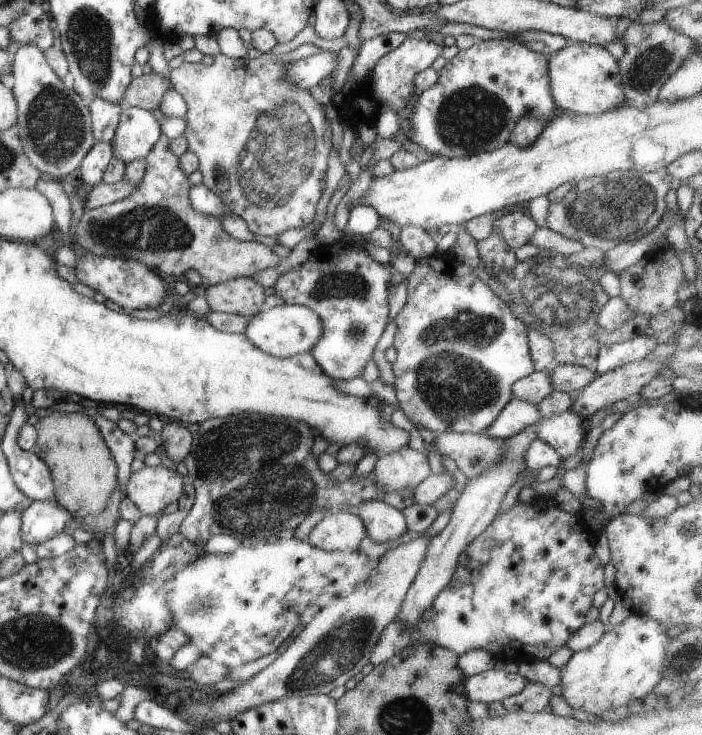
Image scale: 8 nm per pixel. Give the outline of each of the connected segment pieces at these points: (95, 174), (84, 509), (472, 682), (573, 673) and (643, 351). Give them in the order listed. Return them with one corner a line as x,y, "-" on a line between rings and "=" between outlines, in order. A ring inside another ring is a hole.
96,141
79,166
80,181
92,187
102,183
104,171
112,157
114,157
112,144
=
90,411
52,412
40,418
37,428
37,455
49,466
56,502
67,508
76,520
100,514
117,487
117,464
=
490,669
465,677
463,686
466,697
471,701
490,702
518,694
529,682
518,673
=
632,613
625,621
609,628
590,648
574,653
564,666
561,666
559,685
563,688
560,696
573,708
599,718
602,712
611,712
618,707
626,706
635,700
642,700
653,691
663,678
665,656
669,638
667,630
646,615
=
644,334
629,341
604,345
593,366
596,376
650,356
657,346
657,336

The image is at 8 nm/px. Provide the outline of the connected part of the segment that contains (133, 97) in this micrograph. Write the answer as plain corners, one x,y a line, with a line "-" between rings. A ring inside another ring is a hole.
152,71
150,76
132,79
122,100
122,105
125,108
138,107
152,112
161,106
164,93
170,88
169,76
165,77

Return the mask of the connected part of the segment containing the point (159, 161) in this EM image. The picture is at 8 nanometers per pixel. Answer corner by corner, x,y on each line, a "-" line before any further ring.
162,135
154,148
145,156
146,174
140,184
122,200
99,206
97,209
85,210
76,232
68,236
71,245
80,251
96,256
130,259
141,262
147,267
156,269
162,276
182,278
190,268
200,273
202,287
229,281
231,278
252,277
259,270
274,268
282,259
270,247
257,241
242,241
228,235
222,228
218,217
207,215
192,208
189,199
191,182
189,176
180,168
179,157
170,149
170,138

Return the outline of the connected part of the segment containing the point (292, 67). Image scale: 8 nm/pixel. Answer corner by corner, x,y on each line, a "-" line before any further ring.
320,50
320,54
292,61
285,70
285,80
303,89
317,85
331,76
338,64
338,53

